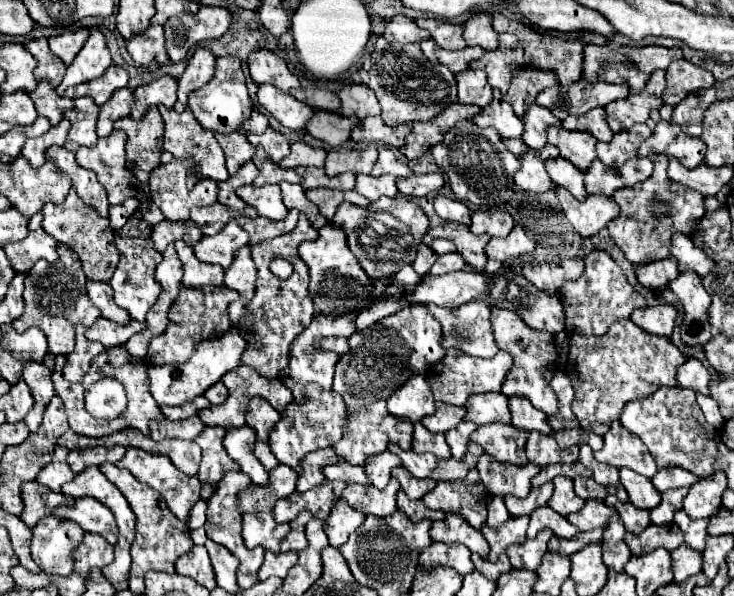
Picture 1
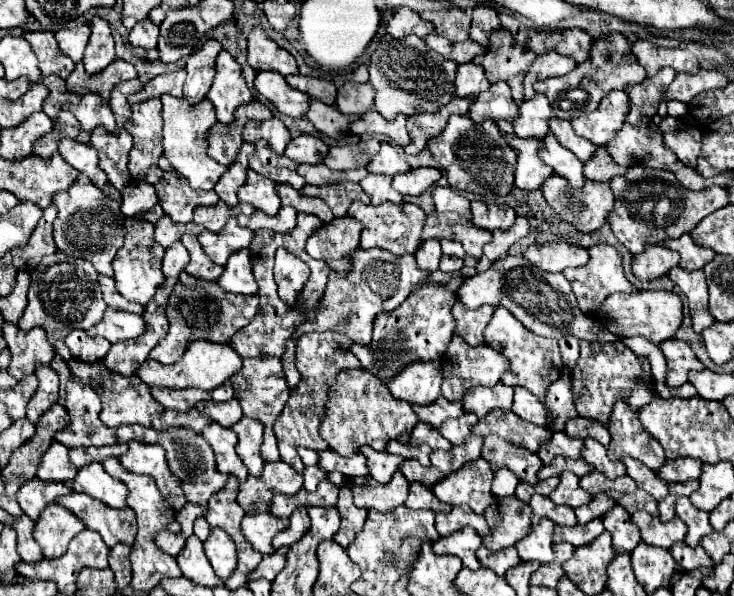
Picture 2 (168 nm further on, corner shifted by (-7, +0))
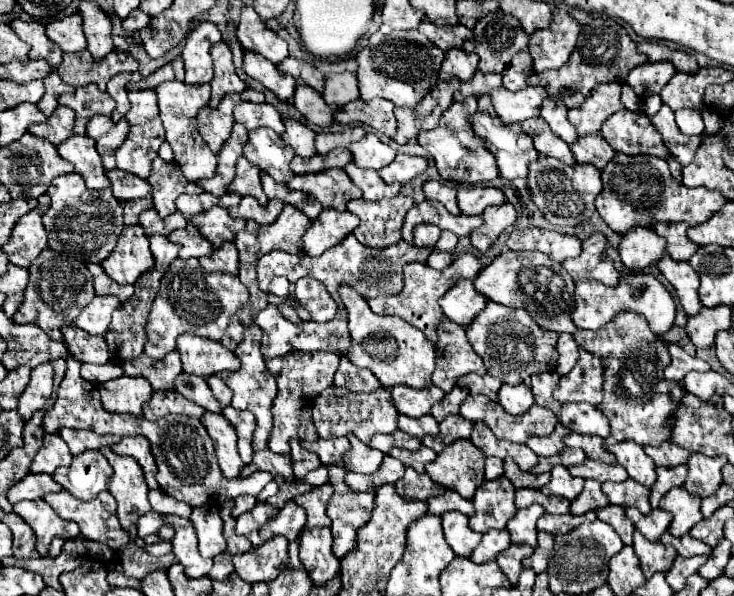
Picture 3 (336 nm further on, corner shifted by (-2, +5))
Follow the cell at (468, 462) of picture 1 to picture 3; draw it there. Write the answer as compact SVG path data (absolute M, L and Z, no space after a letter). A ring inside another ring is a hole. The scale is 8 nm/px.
M461 414L447 416L439 426L441 426L441 432L439 432L437 438L427 436L427 448L435 450L437 454L443 452L443 448L449 446L451 442L471 438L471 430L473 430L473 422L465 420Z

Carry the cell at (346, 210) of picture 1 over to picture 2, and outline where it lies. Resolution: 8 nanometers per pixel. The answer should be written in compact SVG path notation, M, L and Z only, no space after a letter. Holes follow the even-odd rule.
M354 201L348 209L348 215L362 221L362 225L364 225L364 231L360 235L360 247L362 249L380 247L380 249L386 249L394 255L410 255L422 243L420 231L424 227L426 215L418 205L412 205L412 203L400 203L400 205L382 203L382 205L374 207L374 205L364 205L360 201Z

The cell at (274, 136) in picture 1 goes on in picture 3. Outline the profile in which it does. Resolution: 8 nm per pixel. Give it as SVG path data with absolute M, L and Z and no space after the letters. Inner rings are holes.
M243 102L239 106L235 106L235 122L243 124L247 130L255 130L261 126L273 128L277 134L283 134L285 126L283 120L279 116L279 112L275 110L275 106L271 104L253 104L253 102Z

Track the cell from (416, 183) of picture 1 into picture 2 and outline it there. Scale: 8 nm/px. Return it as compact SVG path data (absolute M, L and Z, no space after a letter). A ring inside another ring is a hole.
M418 167L408 173L400 173L392 179L392 187L402 195L422 195L440 179L440 169L434 167Z

